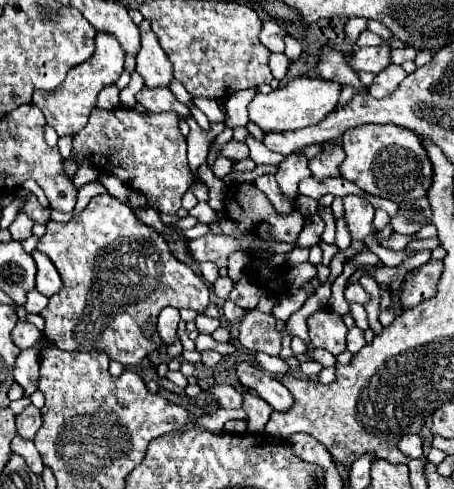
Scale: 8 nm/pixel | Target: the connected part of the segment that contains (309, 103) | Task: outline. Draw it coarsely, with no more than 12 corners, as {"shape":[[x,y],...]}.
{"shape":[[296,78],[256,94],[250,120],[264,132],[322,122],[342,84]]}

